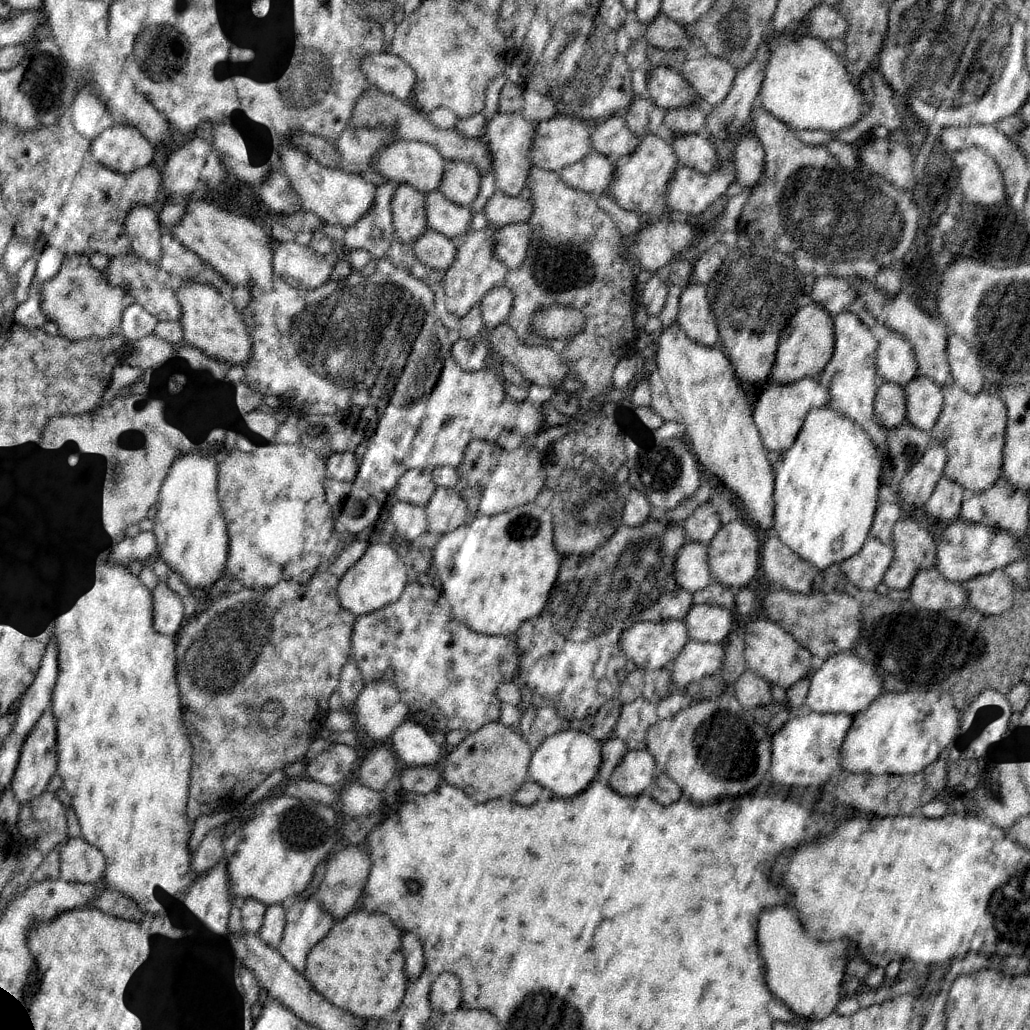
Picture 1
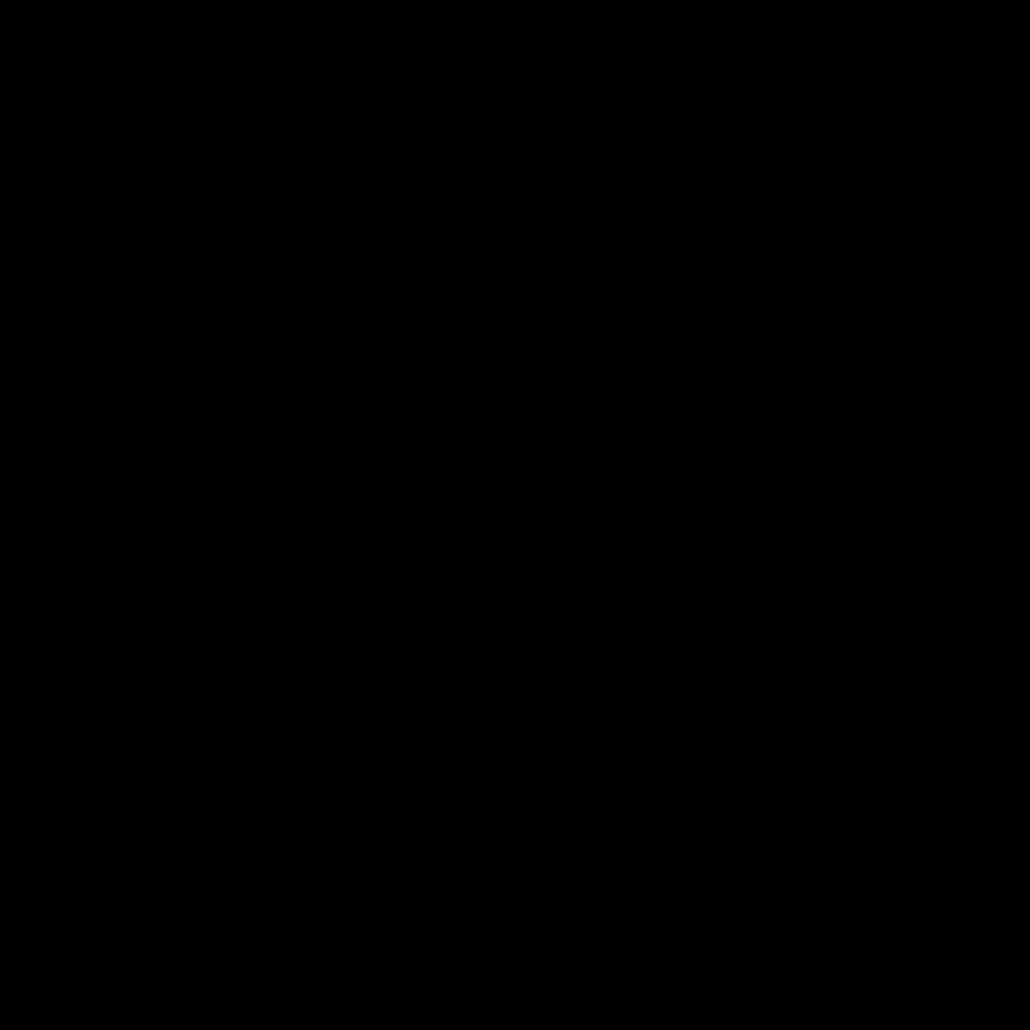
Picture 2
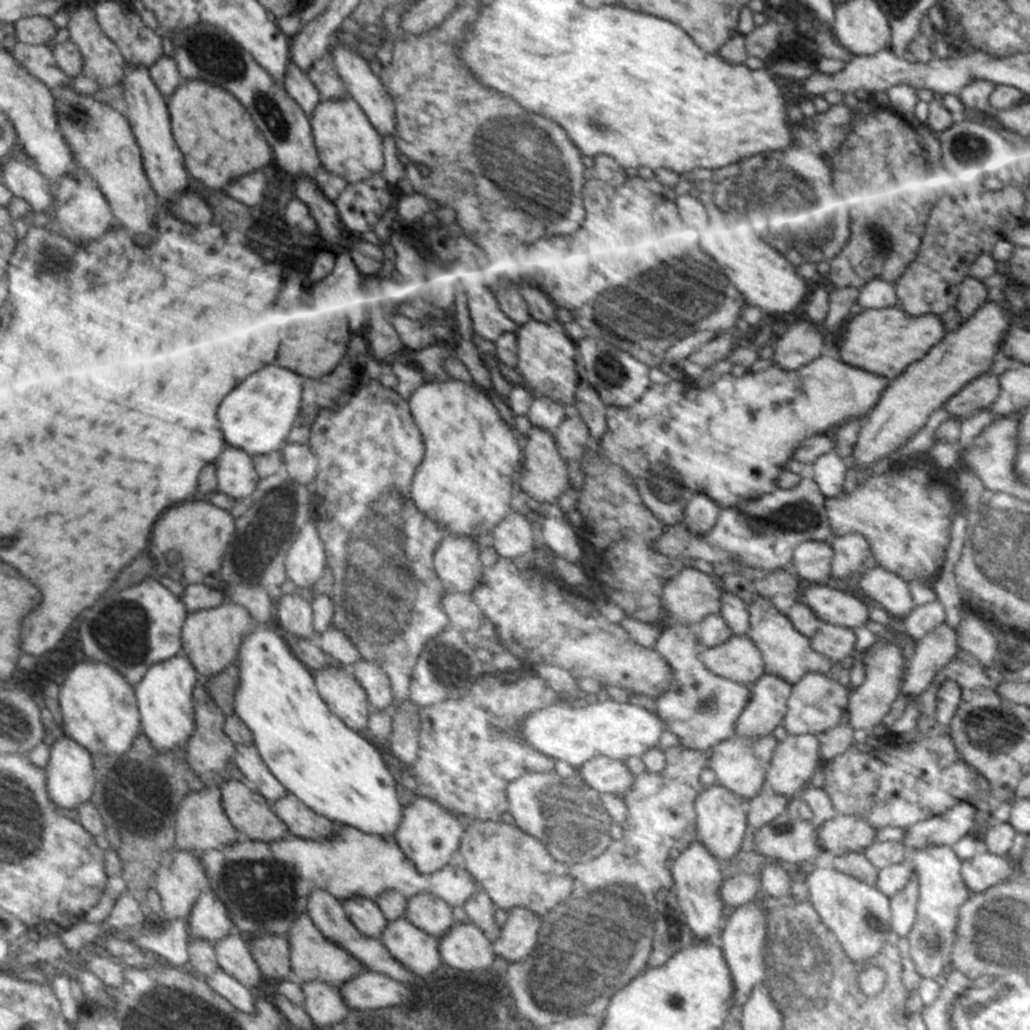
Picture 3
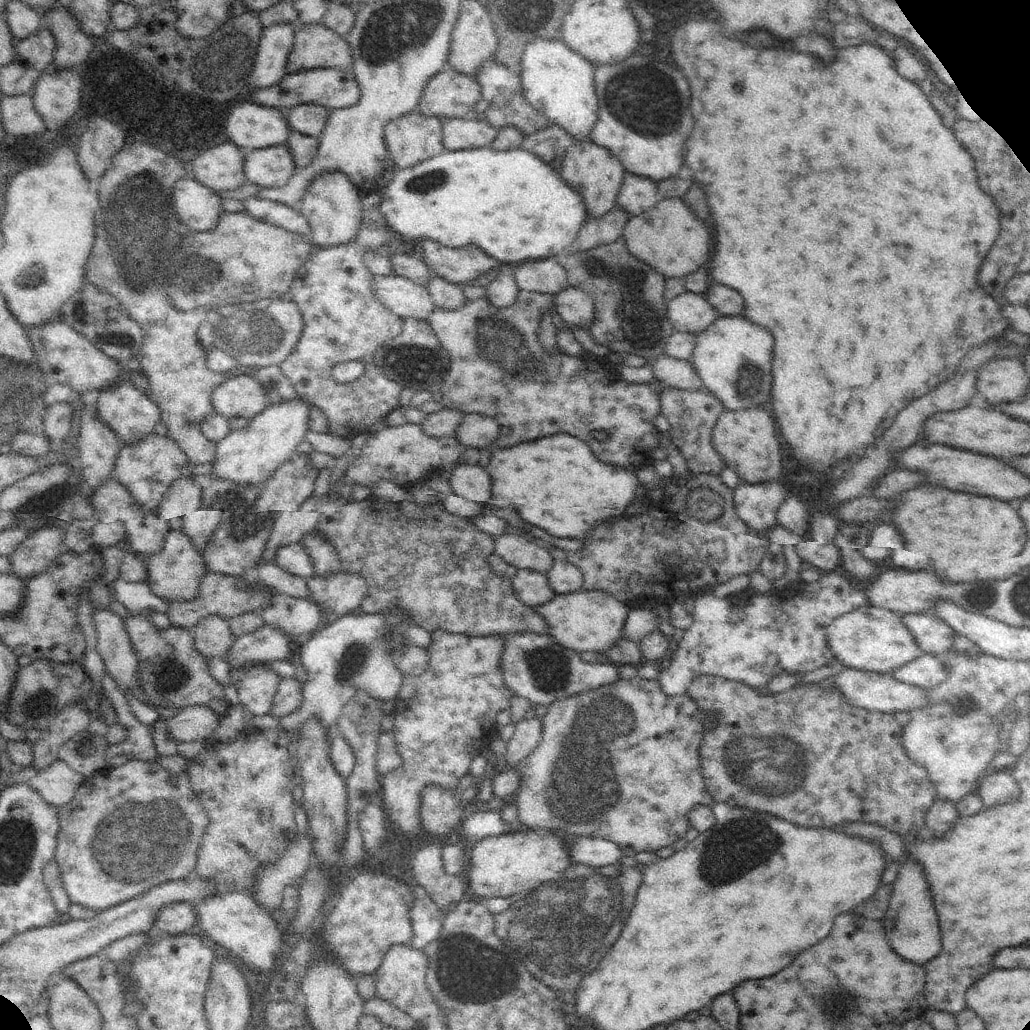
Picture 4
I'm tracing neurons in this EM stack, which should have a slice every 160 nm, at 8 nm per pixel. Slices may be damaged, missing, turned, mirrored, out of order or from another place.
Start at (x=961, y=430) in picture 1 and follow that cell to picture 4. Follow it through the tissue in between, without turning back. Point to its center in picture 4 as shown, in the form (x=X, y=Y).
(x=315, y=45)

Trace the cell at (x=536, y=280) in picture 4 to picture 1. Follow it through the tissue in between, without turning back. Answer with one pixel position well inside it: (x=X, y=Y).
(x=706, y=622)

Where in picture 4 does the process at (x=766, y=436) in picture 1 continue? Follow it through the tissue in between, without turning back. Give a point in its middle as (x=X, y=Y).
(x=331, y=203)

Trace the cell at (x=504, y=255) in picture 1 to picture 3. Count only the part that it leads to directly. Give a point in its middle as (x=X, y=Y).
(x=739, y=659)

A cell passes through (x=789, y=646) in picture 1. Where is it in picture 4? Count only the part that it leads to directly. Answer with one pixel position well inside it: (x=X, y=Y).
(x=594, y=174)

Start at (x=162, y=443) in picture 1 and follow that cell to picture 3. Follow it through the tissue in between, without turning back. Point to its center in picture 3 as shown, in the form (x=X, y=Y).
(x=785, y=205)

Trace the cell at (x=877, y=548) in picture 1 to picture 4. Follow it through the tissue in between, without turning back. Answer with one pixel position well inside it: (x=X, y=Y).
(x=456, y=133)

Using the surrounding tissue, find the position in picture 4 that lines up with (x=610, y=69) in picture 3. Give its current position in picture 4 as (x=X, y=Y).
(x=776, y=890)

